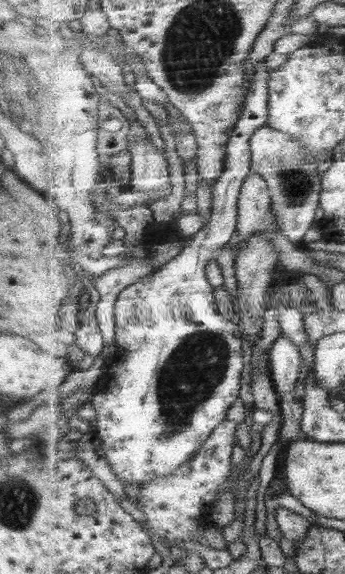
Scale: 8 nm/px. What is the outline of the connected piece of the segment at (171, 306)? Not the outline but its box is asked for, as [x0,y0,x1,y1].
[89,63,271,488]

